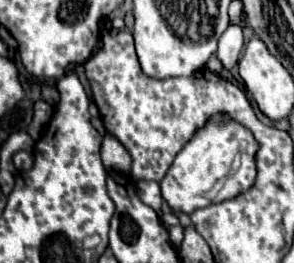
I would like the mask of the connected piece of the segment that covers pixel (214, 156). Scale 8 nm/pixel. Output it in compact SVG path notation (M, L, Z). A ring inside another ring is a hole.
M214 117L208 121L204 129L200 129L176 155L170 171L160 181L162 197L172 207L174 213L194 213L200 207L208 207L214 203L210 197L214 185L218 185L218 203L224 199L232 199L238 193L246 191L256 177L254 153L258 145L252 133L234 123L228 117Z

